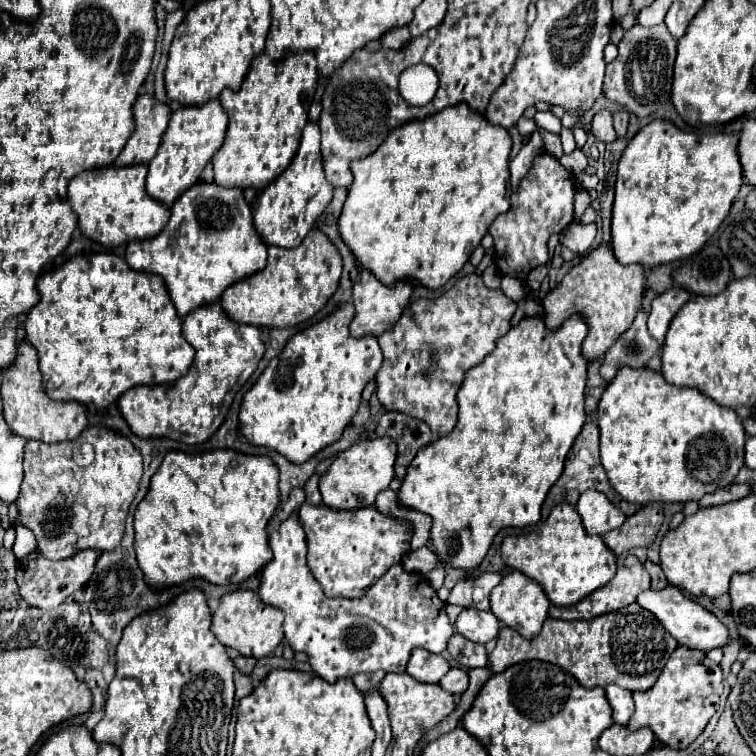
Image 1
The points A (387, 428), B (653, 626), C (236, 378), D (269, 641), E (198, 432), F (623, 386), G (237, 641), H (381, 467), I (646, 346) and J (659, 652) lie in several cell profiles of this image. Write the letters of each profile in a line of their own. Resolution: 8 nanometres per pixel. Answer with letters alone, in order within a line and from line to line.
A
B J
C E
D G
F
H
I

